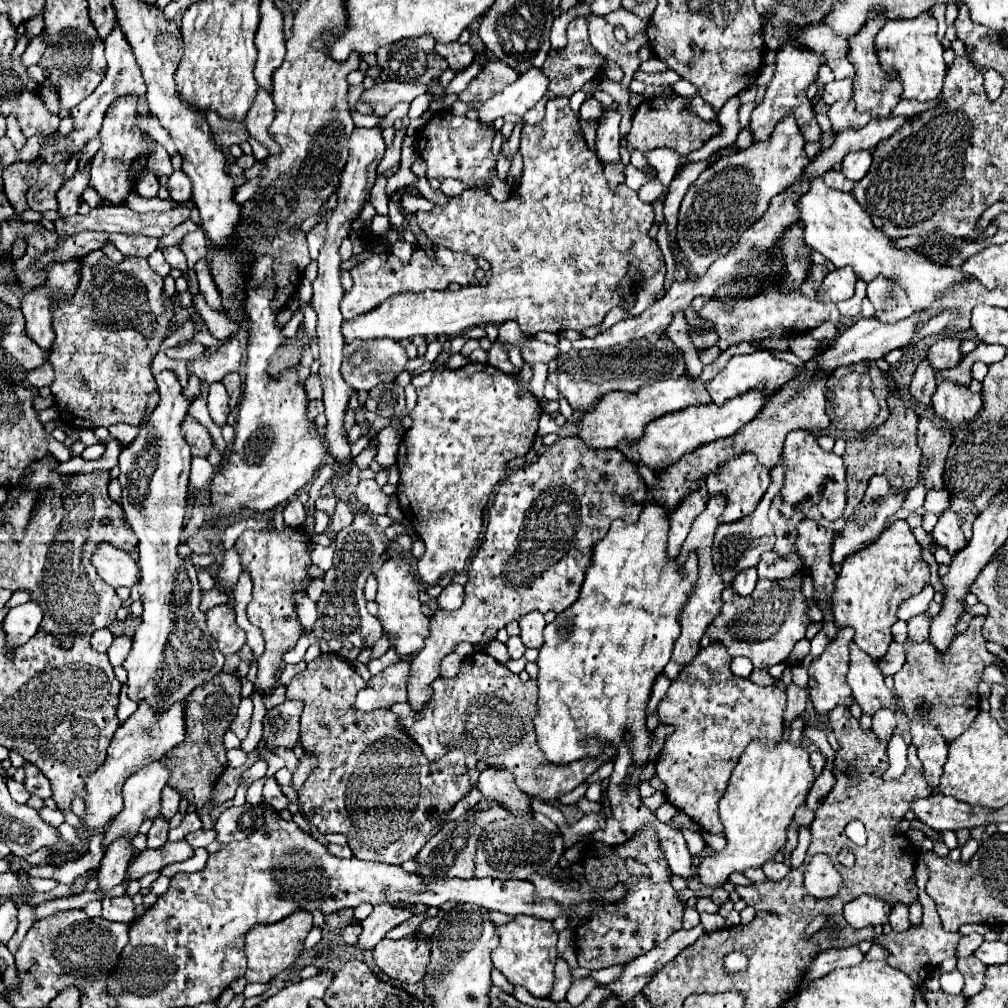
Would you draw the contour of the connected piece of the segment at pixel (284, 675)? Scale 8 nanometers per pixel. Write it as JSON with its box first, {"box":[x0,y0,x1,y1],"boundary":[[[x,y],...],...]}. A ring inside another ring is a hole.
{"box":[280,661,306,685],"boundary":[[[300,661],[298,665],[286,665],[282,671],[280,671],[280,683],[282,685],[288,685],[292,681],[292,677],[296,677],[298,673],[302,673],[306,669],[306,661]]]}

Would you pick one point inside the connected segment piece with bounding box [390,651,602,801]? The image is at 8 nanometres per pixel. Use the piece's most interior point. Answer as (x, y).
(486, 711)

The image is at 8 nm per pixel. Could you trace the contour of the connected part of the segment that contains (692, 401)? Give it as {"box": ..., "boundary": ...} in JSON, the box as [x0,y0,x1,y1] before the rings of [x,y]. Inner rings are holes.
{"box":[578,375,710,449],"boundary":[[[684,375],[680,381],[656,381],[650,387],[644,387],[638,395],[630,395],[630,393],[606,393],[604,397],[600,397],[600,401],[596,405],[592,405],[592,409],[584,411],[580,415],[580,429],[578,429],[578,437],[586,443],[586,447],[590,449],[612,449],[618,447],[618,443],[622,439],[626,439],[628,443],[636,443],[642,433],[644,427],[668,413],[686,409],[690,405],[700,405],[700,403],[710,403],[710,397],[706,393],[706,385],[696,379],[696,381],[688,381],[688,377]]]}

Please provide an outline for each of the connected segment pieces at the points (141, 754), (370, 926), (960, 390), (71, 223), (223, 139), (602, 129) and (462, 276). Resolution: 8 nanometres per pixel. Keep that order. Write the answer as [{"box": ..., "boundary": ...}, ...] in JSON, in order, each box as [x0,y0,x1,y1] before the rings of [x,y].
[{"box":[76,701,184,843],"boundary":[[[184,701],[180,705],[174,705],[164,717],[156,717],[148,705],[138,705],[136,713],[130,715],[114,733],[110,745],[108,745],[108,757],[100,765],[96,773],[92,773],[86,779],[86,815],[82,817],[82,827],[76,829],[82,843],[88,841],[88,835],[92,833],[104,833],[104,827],[122,811],[122,785],[124,781],[134,775],[144,765],[158,761],[162,755],[166,755],[174,745],[184,741]]]},{"box":[356,903,410,949],"boundary":[[[396,903],[396,905],[374,905],[374,911],[360,923],[362,933],[358,937],[356,947],[358,949],[374,949],[376,943],[380,943],[392,927],[400,925],[406,919],[410,919],[410,911],[400,909],[400,903]]]},{"box":[932,381,982,429],"boundary":[[[942,381],[932,397],[932,407],[946,429],[956,429],[982,409],[982,395],[972,393],[968,387]]]},{"box":[54,207,190,237],"boundary":[[[108,207],[108,209],[92,209],[88,215],[72,215],[72,217],[66,217],[66,219],[56,219],[54,225],[56,225],[56,233],[60,237],[68,237],[72,233],[78,233],[78,231],[118,231],[118,233],[132,233],[132,235],[144,235],[152,237],[162,237],[167,235],[180,223],[188,221],[190,218],[190,209],[186,207],[176,207],[167,212],[153,212],[149,211],[144,213],[136,213],[128,207]]]},{"box":[206,113,248,151],"boundary":[[[206,113],[206,121],[210,125],[212,141],[222,151],[226,151],[230,145],[240,145],[242,141],[248,139],[248,131],[244,129],[244,123],[216,117],[216,113]]]},{"box":[596,111,620,163],"boundary":[[[610,111],[604,113],[604,119],[600,121],[598,127],[598,137],[596,137],[596,157],[602,163],[618,163],[620,161],[620,113]]]},{"box":[340,246,478,319],"boundary":[[[435,246],[434,251],[438,255],[438,259],[428,259],[428,255],[422,249],[414,251],[412,261],[408,265],[404,265],[392,253],[380,253],[380,255],[372,253],[370,259],[356,265],[352,269],[354,285],[352,285],[350,291],[344,293],[344,297],[340,301],[340,309],[342,309],[344,319],[352,319],[360,313],[368,313],[380,301],[384,301],[384,299],[388,299],[390,295],[396,295],[396,293],[404,293],[404,291],[416,291],[418,293],[418,291],[426,291],[426,289],[444,291],[444,289],[448,289],[450,281],[460,283],[464,287],[474,283],[474,273],[478,269],[478,263],[476,263],[474,255],[454,253],[454,251],[440,246]]]}]

